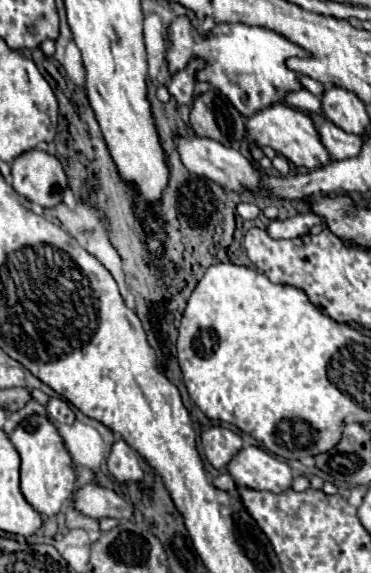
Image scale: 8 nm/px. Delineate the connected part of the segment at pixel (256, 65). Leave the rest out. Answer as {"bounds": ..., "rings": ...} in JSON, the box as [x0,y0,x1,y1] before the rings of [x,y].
{"bounds":[164,16,310,116],"rings":[[[176,16],[174,24],[170,24],[168,28],[168,46],[164,58],[172,76],[186,68],[190,60],[202,58],[204,68],[196,72],[196,80],[208,82],[210,86],[218,88],[224,96],[228,96],[228,100],[242,116],[250,116],[260,108],[284,102],[290,92],[302,90],[298,72],[290,70],[286,66],[286,60],[310,58],[310,52],[286,40],[278,32],[246,24],[216,24],[208,36],[198,40],[198,32],[192,20],[188,16]]]}

